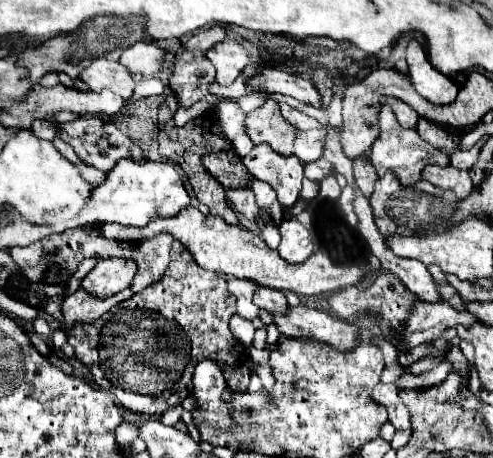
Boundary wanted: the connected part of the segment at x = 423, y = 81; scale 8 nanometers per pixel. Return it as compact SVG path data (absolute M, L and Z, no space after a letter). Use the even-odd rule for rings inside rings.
M411 41L407 45L407 65L415 91L431 105L443 107L443 105L451 105L457 99L459 87L431 67L421 43Z

